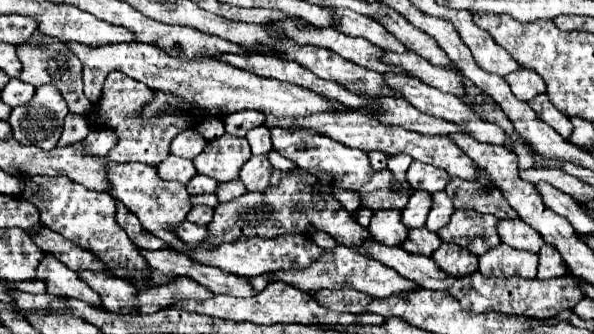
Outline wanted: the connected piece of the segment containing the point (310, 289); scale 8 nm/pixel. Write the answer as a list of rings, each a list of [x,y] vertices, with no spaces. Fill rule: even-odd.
[[[336,245],[334,249],[322,249],[320,261],[316,261],[316,265],[310,265],[308,269],[288,269],[284,273],[264,273],[260,277],[248,277],[246,281],[252,285],[254,293],[260,293],[270,281],[284,281],[300,291],[306,291],[306,293],[316,293],[320,289],[332,289],[332,291],[358,289],[372,297],[390,297],[394,293],[412,289],[412,281],[400,277],[394,269],[382,265],[380,261],[366,259],[364,255],[354,253],[352,249],[348,249],[344,245]]]

